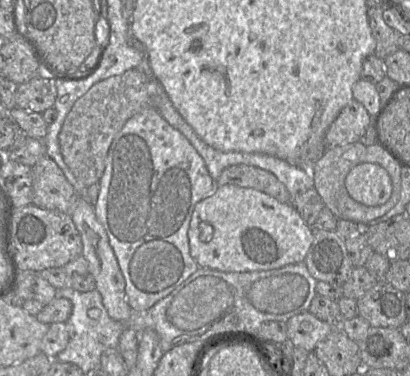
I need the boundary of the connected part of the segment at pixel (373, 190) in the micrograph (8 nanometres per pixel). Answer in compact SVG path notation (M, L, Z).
M360 163L347 174L345 188L355 201L365 206L380 206L391 196L392 182L379 164Z

